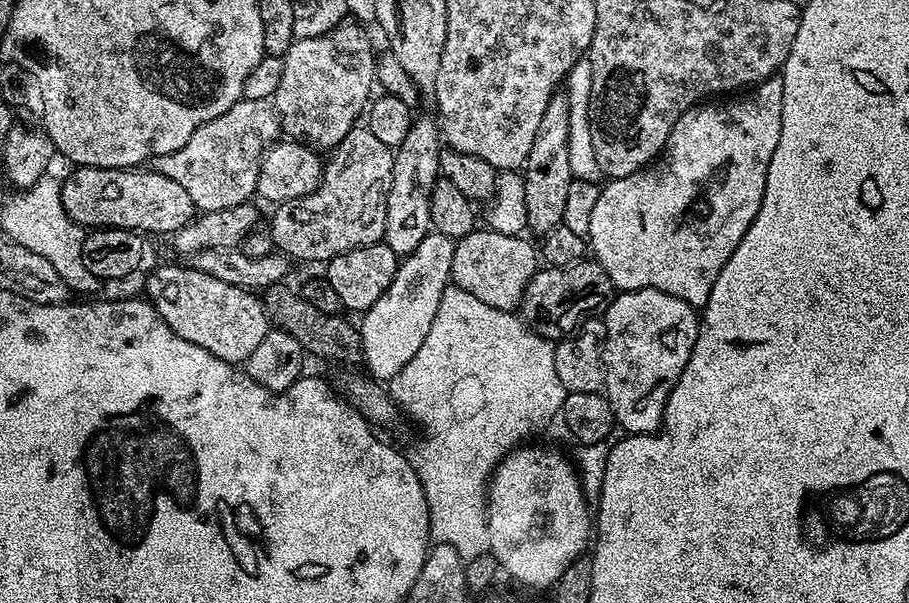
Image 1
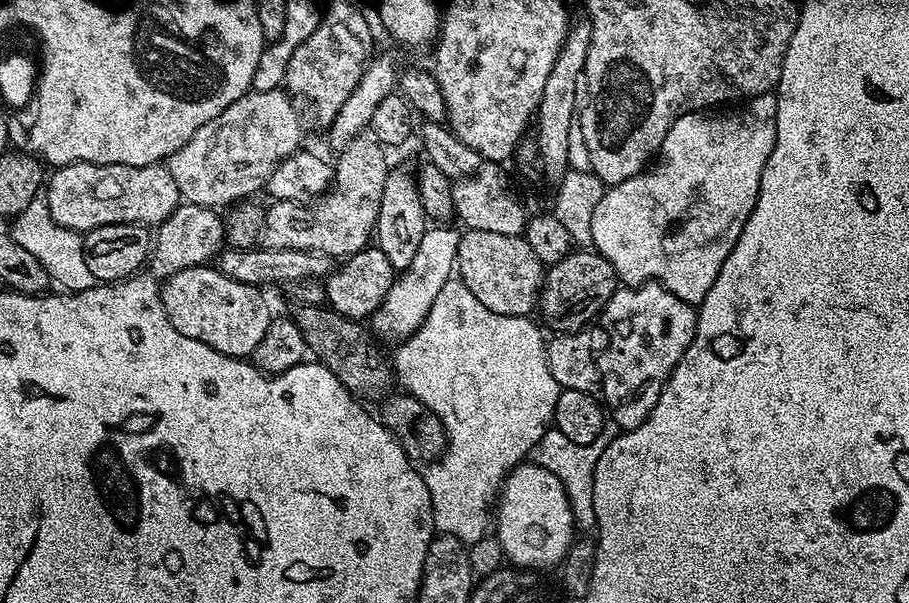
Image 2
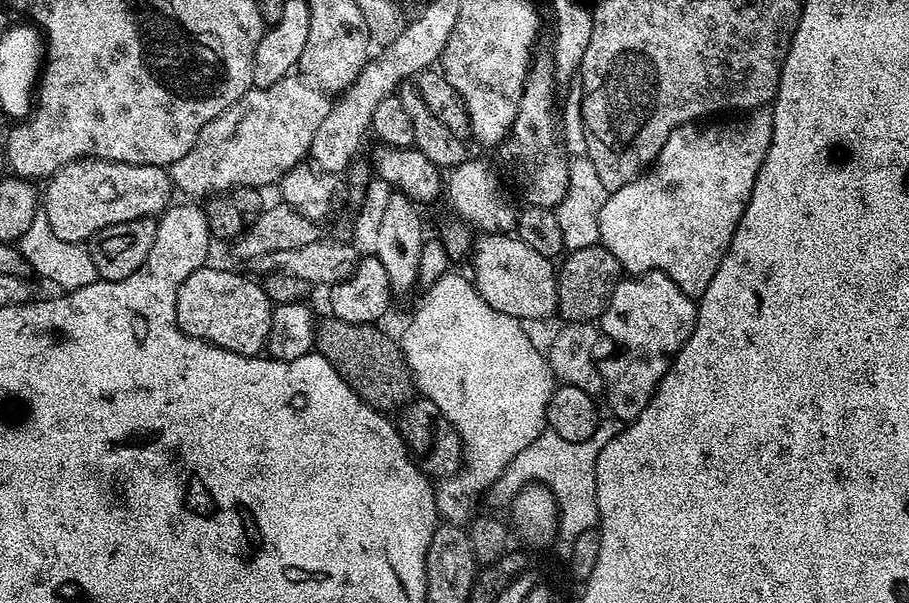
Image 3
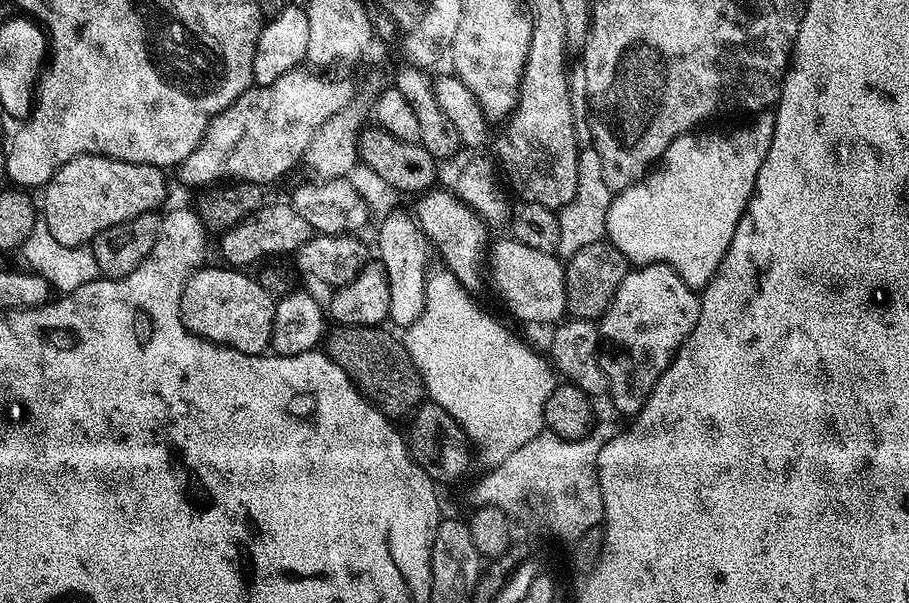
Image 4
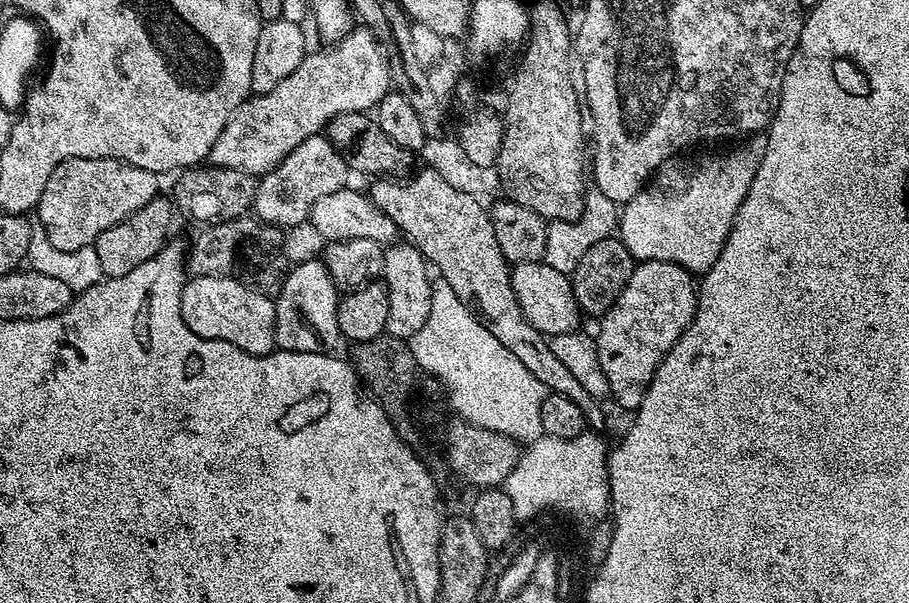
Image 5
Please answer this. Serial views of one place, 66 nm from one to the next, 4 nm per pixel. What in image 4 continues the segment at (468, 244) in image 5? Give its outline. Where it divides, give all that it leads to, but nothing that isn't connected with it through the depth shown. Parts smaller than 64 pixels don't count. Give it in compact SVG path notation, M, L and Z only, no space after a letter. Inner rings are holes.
M428 190L419 197L414 211L414 219L429 245L444 259L443 267L454 274L461 288L469 294L476 291L486 282L486 269L490 264L489 225L470 205L459 199L455 191Z

